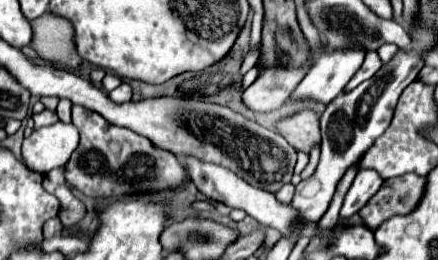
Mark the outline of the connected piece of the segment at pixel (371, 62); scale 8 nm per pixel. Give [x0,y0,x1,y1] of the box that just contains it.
[346,53,382,91]

